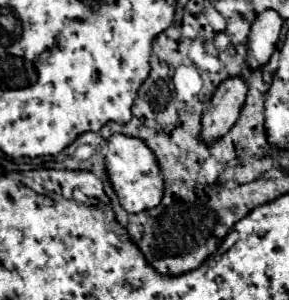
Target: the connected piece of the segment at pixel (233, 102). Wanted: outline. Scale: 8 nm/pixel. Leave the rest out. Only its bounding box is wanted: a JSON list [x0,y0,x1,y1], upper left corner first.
[201,77,247,145]

